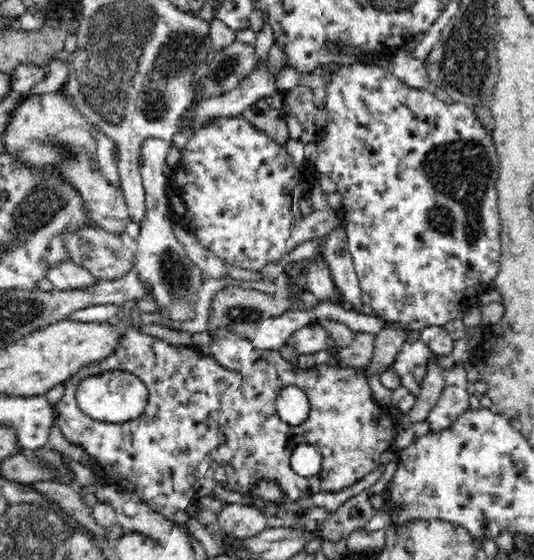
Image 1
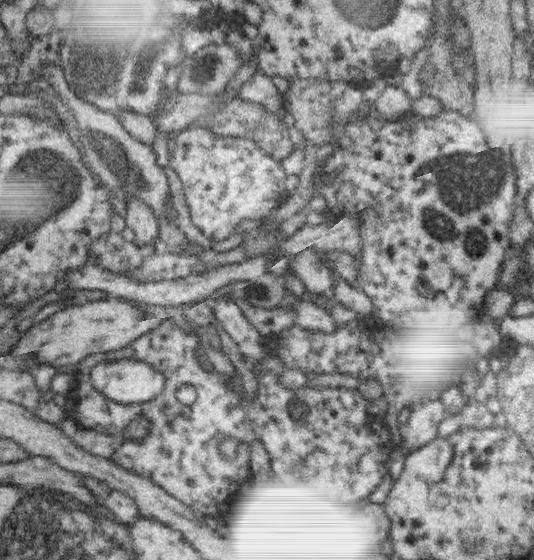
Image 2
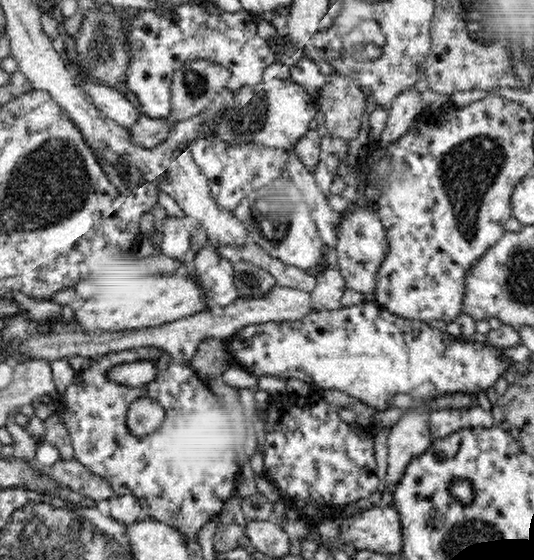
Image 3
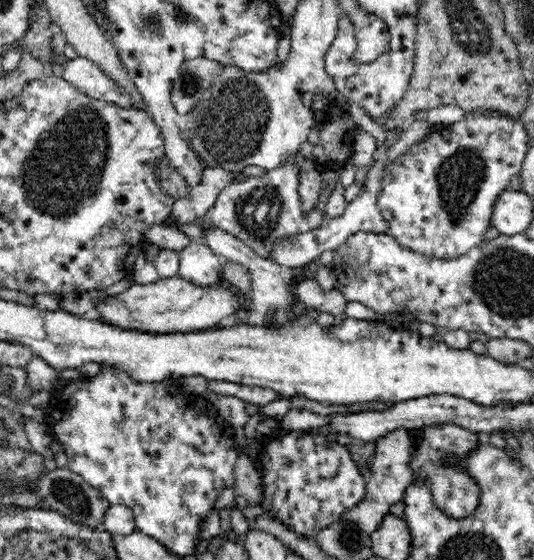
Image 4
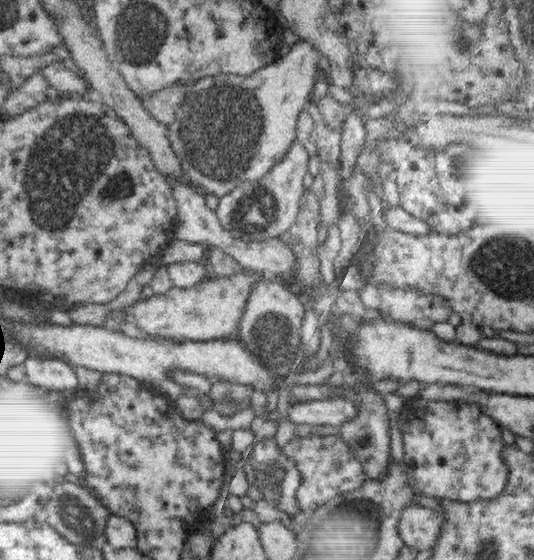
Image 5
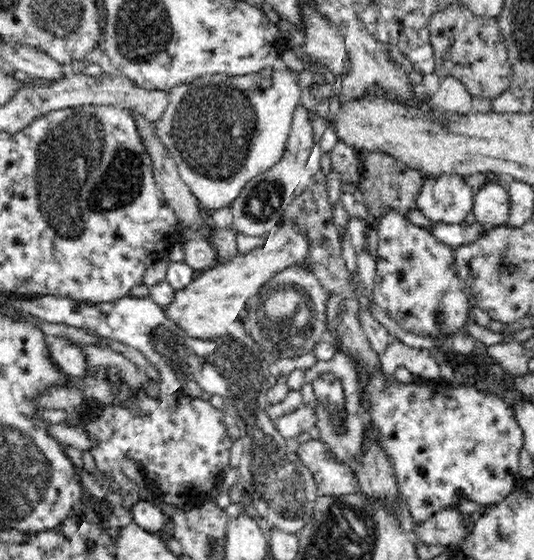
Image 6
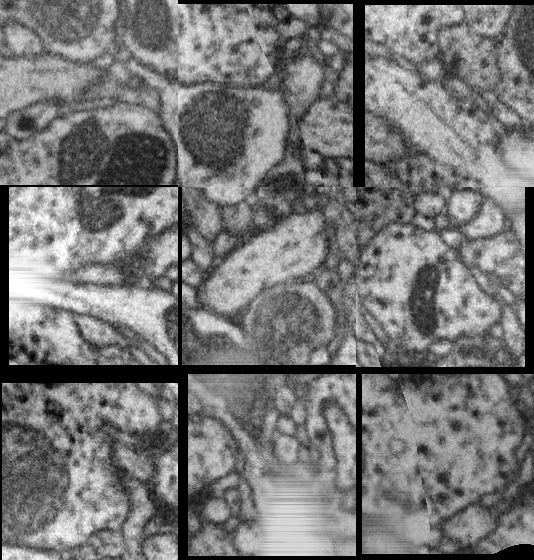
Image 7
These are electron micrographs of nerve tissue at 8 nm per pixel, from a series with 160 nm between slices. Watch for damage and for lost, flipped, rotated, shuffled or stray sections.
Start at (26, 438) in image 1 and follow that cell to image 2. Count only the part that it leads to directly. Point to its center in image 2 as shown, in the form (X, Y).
(19, 387)

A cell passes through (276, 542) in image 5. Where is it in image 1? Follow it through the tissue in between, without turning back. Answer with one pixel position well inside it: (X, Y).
(242, 521)

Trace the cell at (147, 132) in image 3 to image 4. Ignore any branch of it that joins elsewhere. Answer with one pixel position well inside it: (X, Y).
(55, 197)

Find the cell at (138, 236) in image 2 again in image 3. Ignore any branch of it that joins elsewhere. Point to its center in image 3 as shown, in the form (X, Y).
(177, 245)

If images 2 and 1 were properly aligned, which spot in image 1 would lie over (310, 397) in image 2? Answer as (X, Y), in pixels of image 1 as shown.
(303, 388)

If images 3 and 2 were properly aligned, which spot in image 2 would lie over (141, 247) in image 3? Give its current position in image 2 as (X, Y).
(120, 260)

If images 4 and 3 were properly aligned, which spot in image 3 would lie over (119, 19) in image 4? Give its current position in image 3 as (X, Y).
(109, 28)

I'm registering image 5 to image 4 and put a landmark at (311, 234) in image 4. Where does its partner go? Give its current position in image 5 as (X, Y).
(304, 246)

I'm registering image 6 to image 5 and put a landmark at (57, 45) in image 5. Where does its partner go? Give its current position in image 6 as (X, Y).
(58, 45)

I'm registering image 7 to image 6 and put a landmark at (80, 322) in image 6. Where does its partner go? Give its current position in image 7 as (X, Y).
(97, 311)

